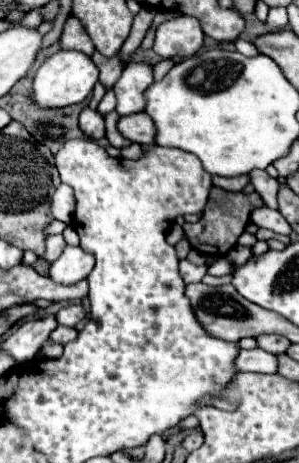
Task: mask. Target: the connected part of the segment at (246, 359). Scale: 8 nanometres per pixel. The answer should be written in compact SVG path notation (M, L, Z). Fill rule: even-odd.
M260 348L254 350L240 350L238 362L240 372L262 372L262 374L276 374L278 372L278 358L270 352Z

